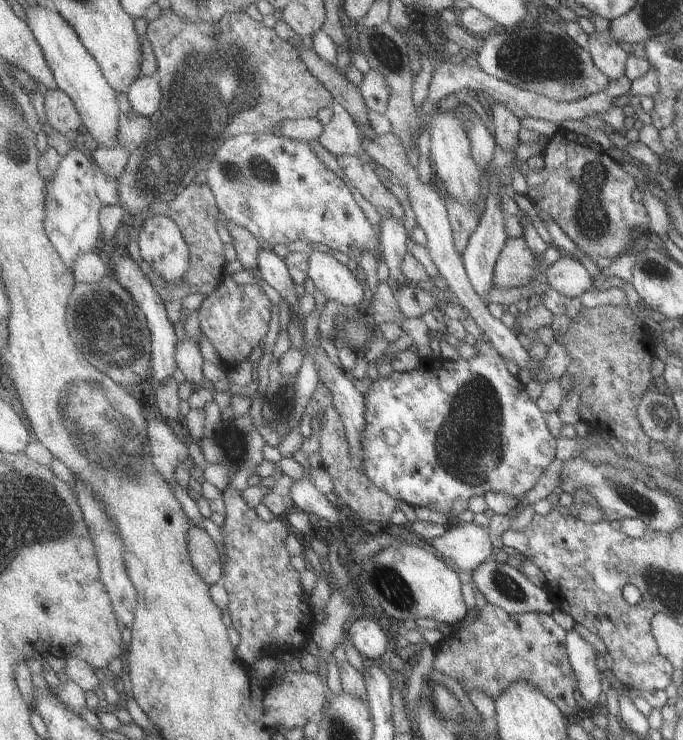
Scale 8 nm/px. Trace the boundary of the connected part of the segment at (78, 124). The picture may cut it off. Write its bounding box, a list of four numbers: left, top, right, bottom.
[41,89,83,134]

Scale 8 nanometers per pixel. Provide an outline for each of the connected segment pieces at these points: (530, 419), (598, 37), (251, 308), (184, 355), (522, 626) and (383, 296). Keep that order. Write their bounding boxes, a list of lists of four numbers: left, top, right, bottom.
[[362,336,556,521],[587,32,630,80],[199,275,273,365],[176,337,206,388],[434,603,583,722],[368,281,408,326]]

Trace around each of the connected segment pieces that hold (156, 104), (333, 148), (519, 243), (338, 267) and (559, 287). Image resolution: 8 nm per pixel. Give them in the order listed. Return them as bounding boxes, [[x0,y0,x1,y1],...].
[[128,75,164,117],[319,102,366,157],[494,238,541,288],[308,250,366,306],[546,252,592,299]]

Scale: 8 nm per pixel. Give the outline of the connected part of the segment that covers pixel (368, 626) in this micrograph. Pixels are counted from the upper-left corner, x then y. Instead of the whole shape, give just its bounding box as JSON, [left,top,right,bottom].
[348,615,393,660]

